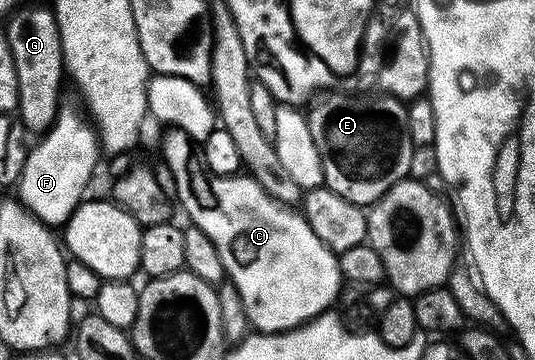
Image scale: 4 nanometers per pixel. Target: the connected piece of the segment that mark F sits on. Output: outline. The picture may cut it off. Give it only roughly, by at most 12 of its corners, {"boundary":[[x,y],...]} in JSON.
{"boundary":[[59,110],[26,153],[20,202],[51,229],[100,156],[85,114]]}

